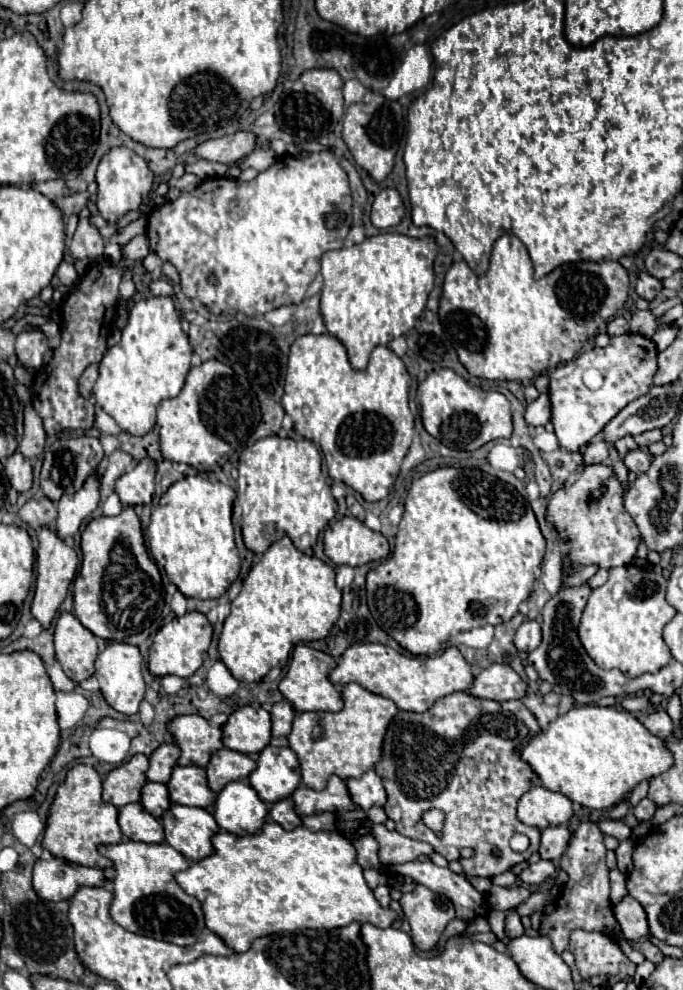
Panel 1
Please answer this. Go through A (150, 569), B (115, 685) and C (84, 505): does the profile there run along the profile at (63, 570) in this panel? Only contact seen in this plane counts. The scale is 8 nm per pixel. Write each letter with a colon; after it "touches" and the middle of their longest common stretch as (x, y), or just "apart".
A: touches (77, 572)
B: apart
C: touches (58, 535)

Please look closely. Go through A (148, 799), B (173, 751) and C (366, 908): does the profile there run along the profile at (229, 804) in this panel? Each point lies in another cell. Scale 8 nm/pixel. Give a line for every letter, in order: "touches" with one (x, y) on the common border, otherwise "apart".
A: apart
B: apart
C: touches (244, 834)

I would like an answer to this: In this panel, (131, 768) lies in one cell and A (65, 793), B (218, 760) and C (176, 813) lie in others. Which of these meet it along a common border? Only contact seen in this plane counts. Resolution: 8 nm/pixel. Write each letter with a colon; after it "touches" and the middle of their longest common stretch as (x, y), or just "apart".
A: touches (104, 799)
B: apart
C: apart

